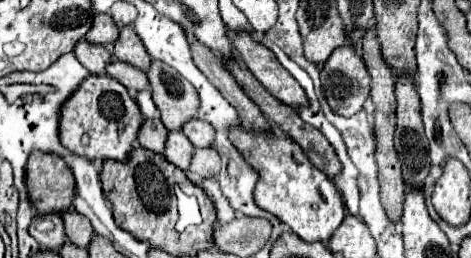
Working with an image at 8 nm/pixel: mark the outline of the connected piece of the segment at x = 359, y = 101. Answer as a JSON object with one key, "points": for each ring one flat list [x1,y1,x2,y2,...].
{"points":[[355,46,333,50,321,68,321,86,333,112,353,116,363,108,371,90,371,78]]}

